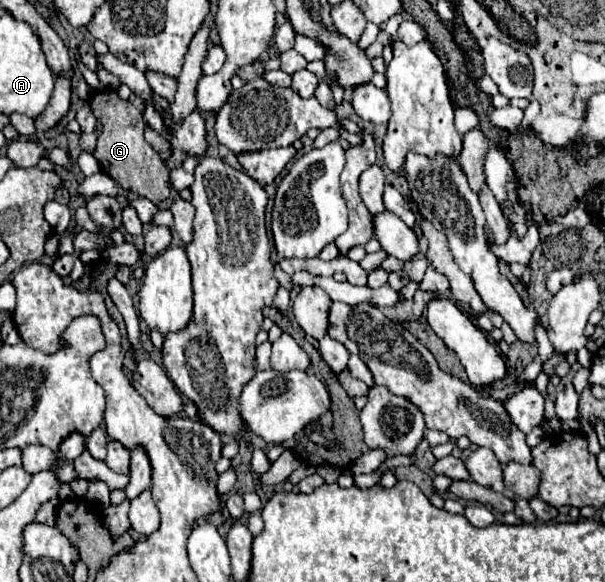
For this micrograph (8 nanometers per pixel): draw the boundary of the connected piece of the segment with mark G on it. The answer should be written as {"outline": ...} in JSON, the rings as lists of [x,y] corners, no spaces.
{"outline":[[[103,88],[91,94],[89,100],[93,114],[101,122],[101,136],[97,138],[97,146],[93,156],[99,160],[105,174],[113,176],[125,190],[137,192],[151,202],[165,200],[169,196],[169,170],[157,156],[157,152],[143,138],[143,112],[137,110],[129,100],[119,98],[113,88]]]}

